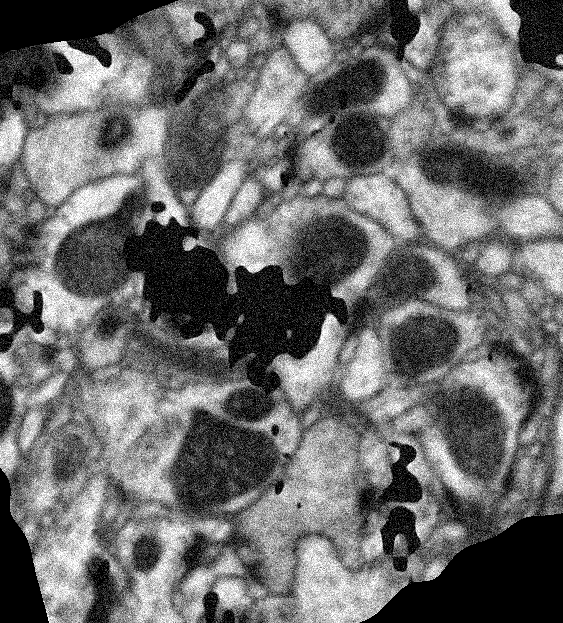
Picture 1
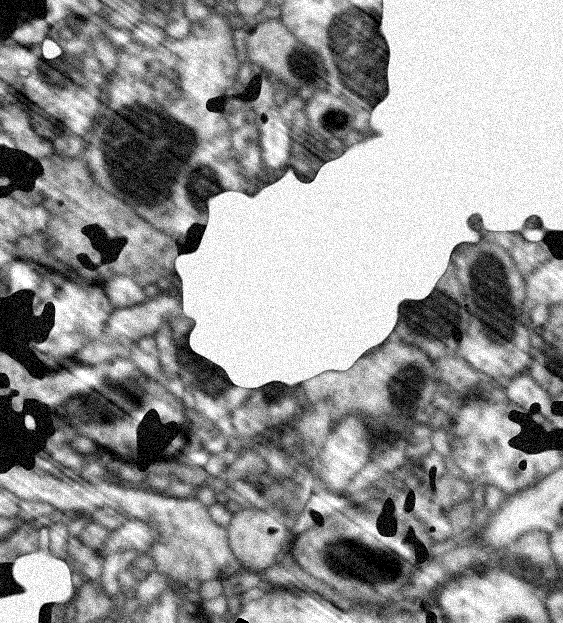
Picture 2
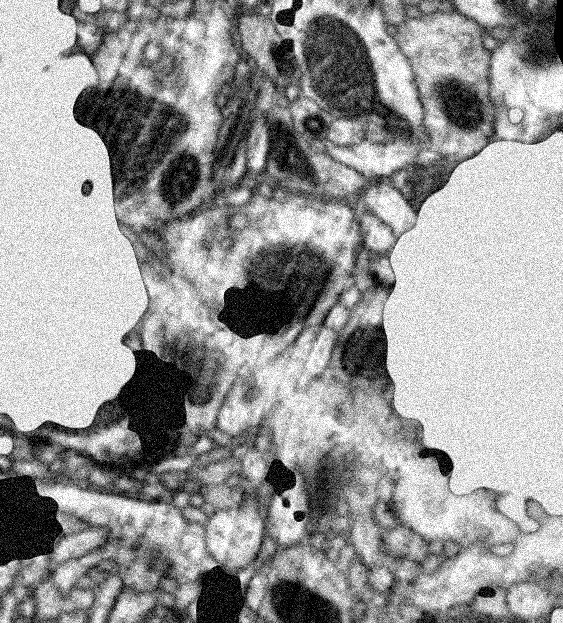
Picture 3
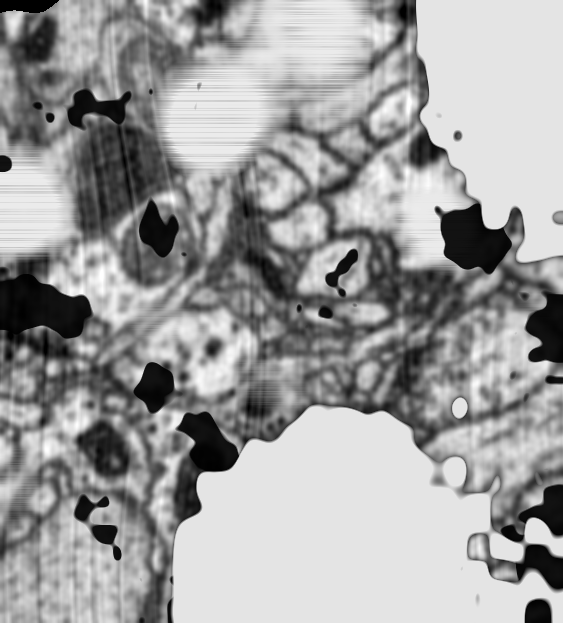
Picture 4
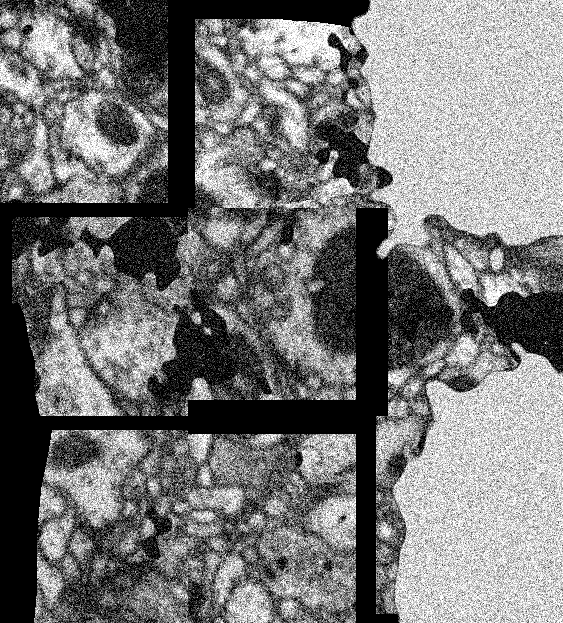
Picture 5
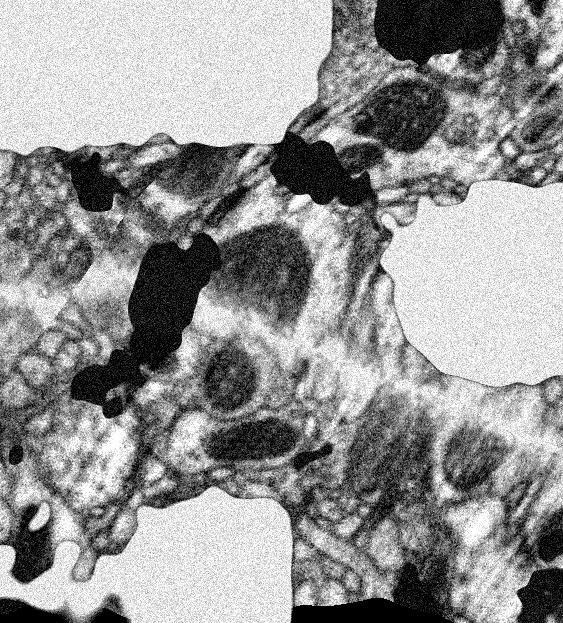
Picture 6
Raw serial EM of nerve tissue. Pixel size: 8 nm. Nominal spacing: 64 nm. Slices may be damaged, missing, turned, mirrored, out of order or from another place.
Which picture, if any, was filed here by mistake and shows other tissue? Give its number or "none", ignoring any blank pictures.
4

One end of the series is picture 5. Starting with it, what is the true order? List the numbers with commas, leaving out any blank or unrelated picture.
5, 6, 2, 3, 1

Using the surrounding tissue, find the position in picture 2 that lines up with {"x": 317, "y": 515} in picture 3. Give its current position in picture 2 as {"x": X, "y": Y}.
{"x": 371, "y": 469}

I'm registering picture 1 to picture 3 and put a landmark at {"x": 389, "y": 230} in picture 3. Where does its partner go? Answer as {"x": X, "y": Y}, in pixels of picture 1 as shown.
{"x": 238, "y": 192}

